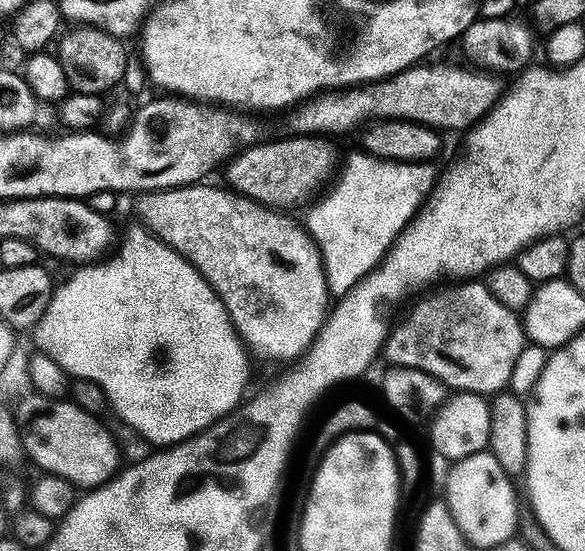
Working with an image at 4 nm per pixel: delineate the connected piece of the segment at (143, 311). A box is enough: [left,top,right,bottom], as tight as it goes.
[34,227,250,447]

